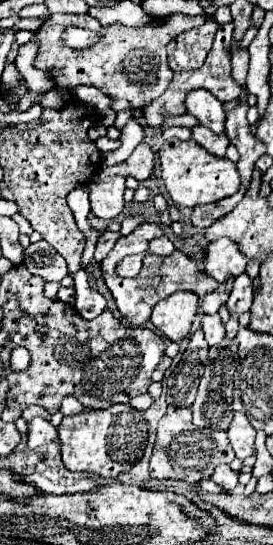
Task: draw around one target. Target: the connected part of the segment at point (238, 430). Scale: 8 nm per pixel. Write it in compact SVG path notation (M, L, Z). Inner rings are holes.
M244 413L234 415L230 429L228 429L228 439L230 439L232 449L234 449L238 459L246 459L246 457L252 457L256 453L256 447L254 447L256 429L250 425L250 421Z

